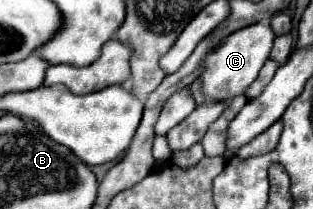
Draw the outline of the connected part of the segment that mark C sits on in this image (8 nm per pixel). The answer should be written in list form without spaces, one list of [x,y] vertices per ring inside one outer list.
[[[255,23],[245,29],[235,31],[233,35],[225,37],[219,47],[215,47],[205,57],[205,67],[199,75],[201,91],[207,101],[221,101],[227,103],[237,95],[243,95],[245,89],[257,79],[263,63],[269,59],[271,47],[273,47],[275,33],[267,23]]]

